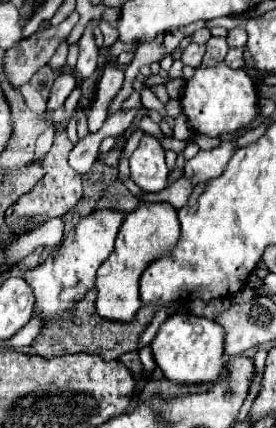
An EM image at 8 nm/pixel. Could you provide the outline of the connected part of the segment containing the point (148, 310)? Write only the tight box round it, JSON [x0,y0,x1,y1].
[33,290,155,360]

